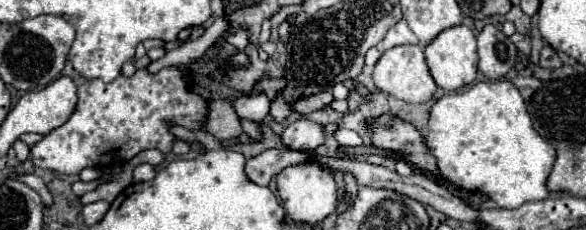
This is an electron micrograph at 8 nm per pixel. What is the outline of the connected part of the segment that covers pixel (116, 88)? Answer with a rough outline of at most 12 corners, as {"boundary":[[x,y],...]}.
{"boundary":[[178,66],[78,86],[66,124],[30,148],[80,174],[202,130],[208,100]]}

